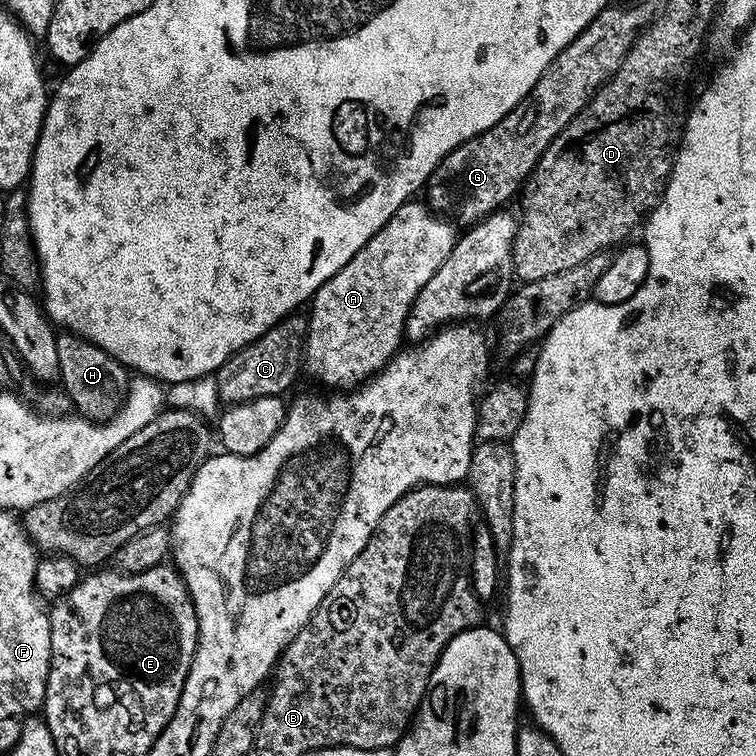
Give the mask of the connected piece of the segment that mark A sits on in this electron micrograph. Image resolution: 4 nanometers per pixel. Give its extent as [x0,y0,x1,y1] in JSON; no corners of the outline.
[306,203,458,389]

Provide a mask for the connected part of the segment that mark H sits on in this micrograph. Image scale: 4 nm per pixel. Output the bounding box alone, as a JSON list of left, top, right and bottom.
[57,334,129,422]

